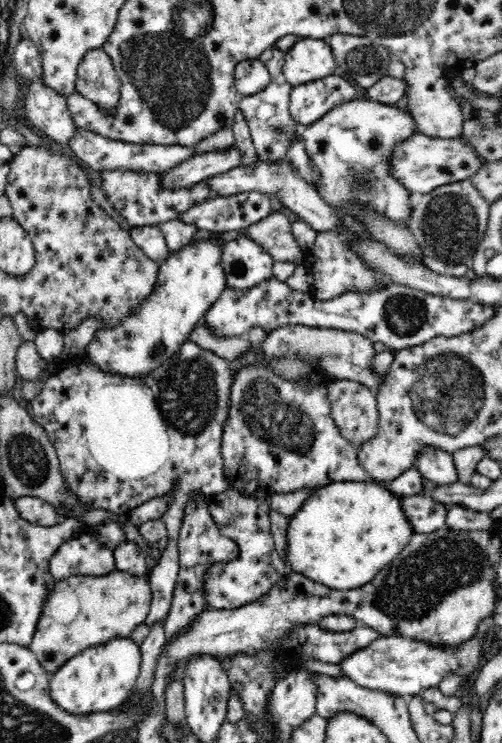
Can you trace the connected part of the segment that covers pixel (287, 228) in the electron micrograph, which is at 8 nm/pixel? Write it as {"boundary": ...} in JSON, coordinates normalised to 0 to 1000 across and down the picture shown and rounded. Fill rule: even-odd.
{"boundary":[[[558,284],[540,287],[530,295],[482,308],[478,314],[526,330],[548,351],[576,353],[588,359],[604,355],[608,339],[590,327],[578,296]]]}

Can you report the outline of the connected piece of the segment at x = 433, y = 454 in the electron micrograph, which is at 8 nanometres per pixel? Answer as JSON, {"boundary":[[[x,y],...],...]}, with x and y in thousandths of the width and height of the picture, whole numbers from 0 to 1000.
{"boundary":[[[851,602],[839,610],[829,631],[871,655],[902,654],[916,647],[902,614],[886,607]]]}

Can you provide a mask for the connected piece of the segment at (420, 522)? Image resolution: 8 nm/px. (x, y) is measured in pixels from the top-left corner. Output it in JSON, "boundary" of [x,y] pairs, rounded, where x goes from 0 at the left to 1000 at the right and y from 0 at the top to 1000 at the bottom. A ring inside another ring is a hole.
{"boundary":[[[849,665],[803,670],[805,688],[825,709],[825,716],[853,719],[888,709],[892,686]]]}

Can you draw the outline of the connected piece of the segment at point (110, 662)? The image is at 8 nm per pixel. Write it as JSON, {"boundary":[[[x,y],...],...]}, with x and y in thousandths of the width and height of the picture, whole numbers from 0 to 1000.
{"boundary":[[[259,857],[187,868],[145,883],[104,913],[98,930],[106,945],[153,962],[217,958],[247,948],[267,929],[281,895],[281,872]]]}

